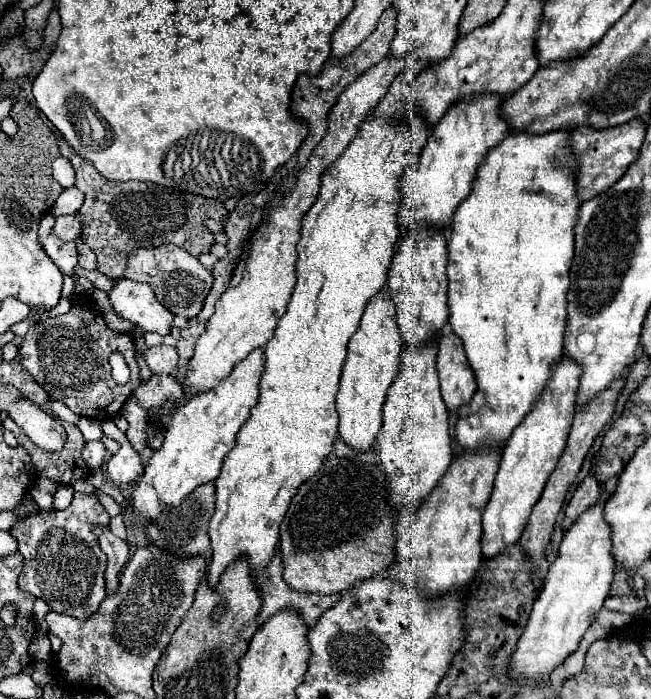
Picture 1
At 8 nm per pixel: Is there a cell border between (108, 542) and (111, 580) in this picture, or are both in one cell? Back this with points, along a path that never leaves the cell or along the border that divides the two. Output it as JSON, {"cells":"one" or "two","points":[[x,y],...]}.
{"cells":"one","points":[[112,561]]}

